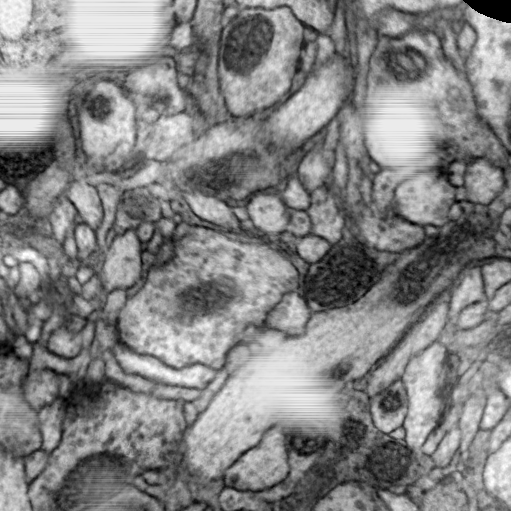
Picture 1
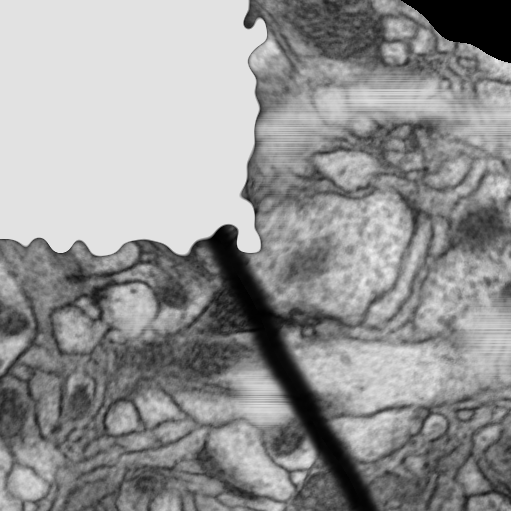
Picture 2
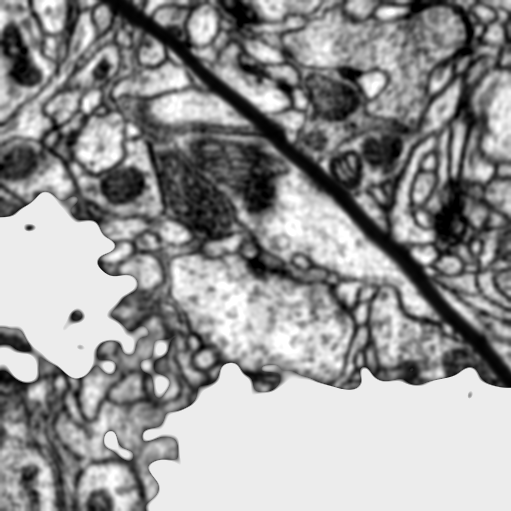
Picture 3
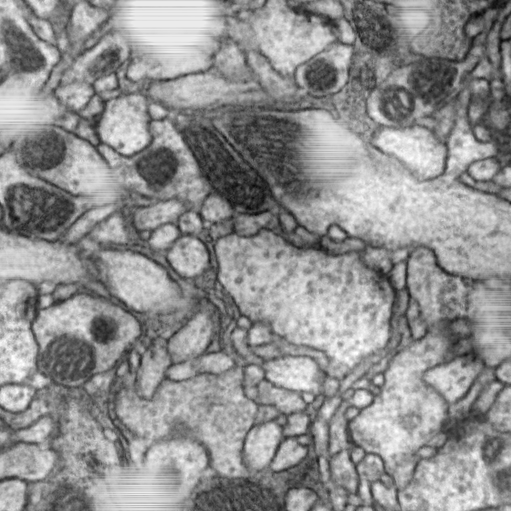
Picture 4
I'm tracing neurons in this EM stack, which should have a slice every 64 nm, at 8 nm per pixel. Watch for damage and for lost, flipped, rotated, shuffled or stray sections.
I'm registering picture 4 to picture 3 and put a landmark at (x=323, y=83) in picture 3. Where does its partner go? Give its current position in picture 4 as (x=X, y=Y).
(x=368, y=15)

